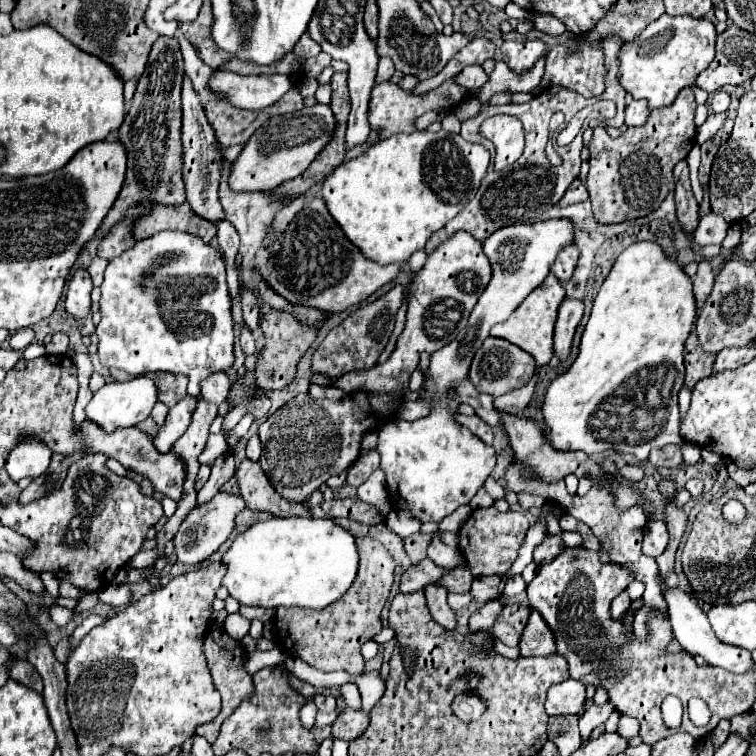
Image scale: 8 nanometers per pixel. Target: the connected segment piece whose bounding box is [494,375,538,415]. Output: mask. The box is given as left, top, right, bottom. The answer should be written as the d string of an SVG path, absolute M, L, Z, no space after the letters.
M534 375L524 387L514 389L514 391L502 395L502 397L496 397L496 399L494 399L496 409L500 409L500 411L508 411L508 413L514 413L514 415L520 415L520 413L528 407L530 399L532 399L536 381L538 381L538 375Z

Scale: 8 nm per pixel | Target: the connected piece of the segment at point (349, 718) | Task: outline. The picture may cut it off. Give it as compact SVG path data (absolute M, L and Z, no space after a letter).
M346 707L344 713L334 721L332 733L336 739L344 739L346 743L350 743L364 733L366 725L368 725L368 715L362 709L354 711Z

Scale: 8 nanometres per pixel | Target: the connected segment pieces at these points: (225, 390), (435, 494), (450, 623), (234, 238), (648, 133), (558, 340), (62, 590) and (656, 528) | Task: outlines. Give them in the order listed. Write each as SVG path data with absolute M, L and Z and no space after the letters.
M214 373L206 381L202 381L202 399L214 405L222 405L230 393L230 379L226 373Z
M566 219L514 223L498 229L484 241L484 253L490 257L494 275L472 309L466 327L460 329L448 345L430 355L430 365L422 373L422 401L430 405L430 413L416 421L390 419L378 431L376 451L382 459L380 469L386 473L390 501L396 509L410 509L416 519L438 523L460 505L466 505L492 473L496 465L494 447L478 441L474 433L454 421L460 403L450 397L450 393L454 393L452 387L468 379L470 361L488 337L492 325L510 317L510 313L546 279L558 253L572 243L574 223Z
M430 583L426 589L426 599L428 599L428 609L430 609L430 615L436 623L440 623L444 629L454 629L456 627L456 615L454 611L448 607L446 603L446 595L448 591L444 589L444 585L438 585L438 583Z
M224 219L224 221L218 221L216 225L218 229L218 245L224 253L224 261L226 261L226 273L228 273L228 287L230 287L230 295L236 297L238 293L238 273L236 273L236 267L234 267L234 257L238 253L238 243L240 243L240 237L238 237L238 231L234 229L234 225Z
M690 87L682 89L672 105L654 109L640 127L628 127L618 137L610 137L606 127L594 127L590 149L590 171L586 187L592 201L594 219L598 223L622 223L638 219L654 209L674 191L672 169L682 161L694 145L696 101Z
M568 299L558 309L558 321L554 329L554 353L560 357L560 361L566 361L570 357L570 347L574 339L574 331L584 315L584 305L578 299Z
M65 578L60 579L59 594L61 597L75 599L78 597L81 598L85 593L86 591L75 587Z
M648 521L644 539L642 539L642 553L650 557L658 557L668 545L668 533L666 533L666 521Z

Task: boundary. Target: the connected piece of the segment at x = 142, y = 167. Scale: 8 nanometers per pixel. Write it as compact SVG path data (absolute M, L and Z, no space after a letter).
M158 37L152 45L146 69L138 79L130 109L118 131L118 139L128 151L128 171L124 187L102 223L102 233L118 223L126 209L142 201L158 201L162 205L180 205L186 201L182 181L182 143L180 143L180 87L184 81L182 53L176 37Z

